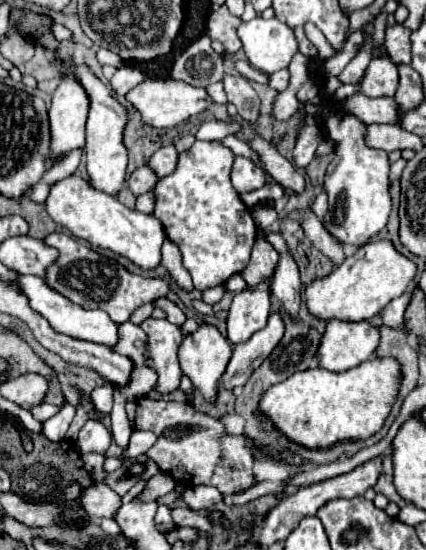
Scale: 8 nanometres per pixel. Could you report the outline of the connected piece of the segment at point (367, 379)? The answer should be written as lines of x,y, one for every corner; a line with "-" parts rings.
372,357
342,373
332,373
320,367
308,369
272,385
264,393
258,413
270,417
272,425
292,443
306,449
330,449
342,441
360,441
376,435
390,413
398,383
400,363
392,357

